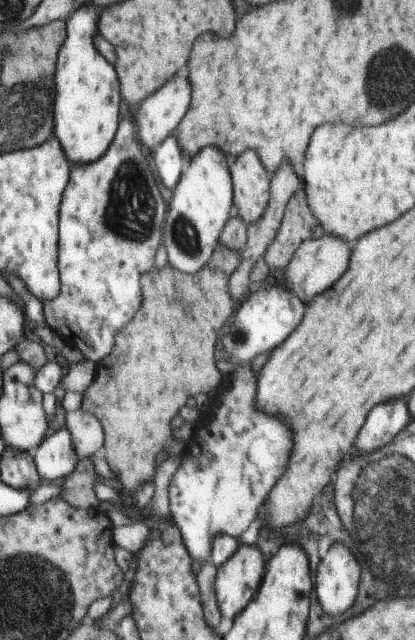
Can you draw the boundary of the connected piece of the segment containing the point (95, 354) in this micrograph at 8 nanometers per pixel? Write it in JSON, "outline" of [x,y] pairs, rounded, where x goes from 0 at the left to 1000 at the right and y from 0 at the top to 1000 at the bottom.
{"outline":[[[304,180],[289,186],[287,203],[246,247],[222,255],[193,255],[193,259],[173,258],[173,286],[161,286],[154,317],[142,317],[142,439],[154,442],[154,455],[142,455],[145,461],[120,470],[99,472],[108,508],[231,569],[267,552],[277,523],[337,480],[342,445],[333,445],[333,436],[342,436],[342,427],[366,417],[395,345],[395,314],[381,305],[371,267],[352,258],[352,245],[323,217],[323,198],[308,184]]]}

